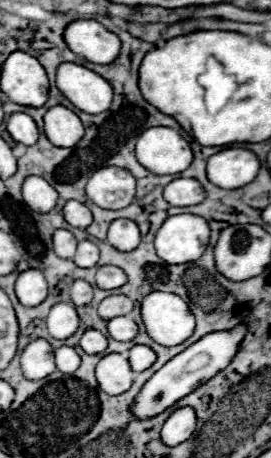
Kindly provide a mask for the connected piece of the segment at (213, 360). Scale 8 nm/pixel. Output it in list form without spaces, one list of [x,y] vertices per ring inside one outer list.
[[[237,324],[231,330],[219,330],[219,332],[211,332],[207,336],[203,336],[201,340],[197,340],[195,344],[191,344],[189,348],[185,348],[181,354],[177,354],[175,358],[171,358],[159,372],[153,374],[151,380],[147,380],[147,384],[141,388],[135,404],[133,404],[133,414],[137,418],[149,418],[149,416],[157,416],[163,410],[171,408],[177,400],[181,400],[183,396],[187,396],[189,392],[197,390],[201,384],[205,384],[209,378],[213,378],[215,374],[219,374],[221,370],[225,370],[229,366],[229,362],[235,358],[235,354],[241,348],[243,338],[247,336],[247,324]]]

